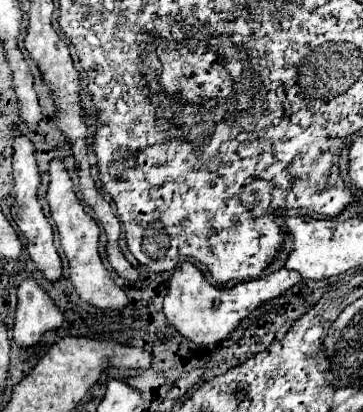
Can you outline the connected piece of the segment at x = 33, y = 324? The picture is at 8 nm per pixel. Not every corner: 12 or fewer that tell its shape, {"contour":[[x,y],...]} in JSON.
{"contour":[[36,277],[18,287],[14,341],[36,345],[64,317]]}

